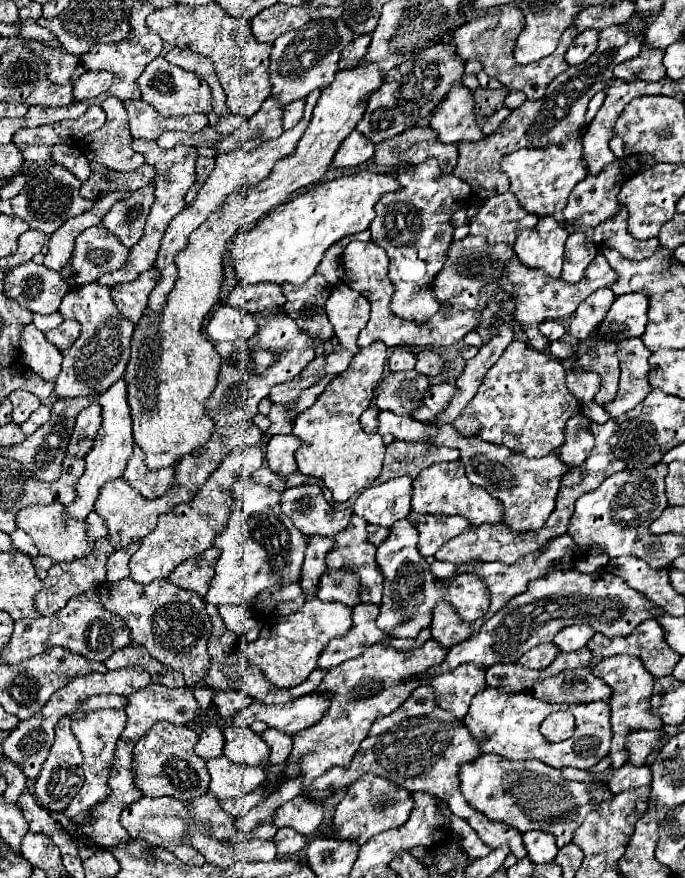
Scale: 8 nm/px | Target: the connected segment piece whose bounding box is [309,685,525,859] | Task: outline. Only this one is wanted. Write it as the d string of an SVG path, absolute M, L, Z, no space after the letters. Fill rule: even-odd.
M417 687L409 699L397 707L397 711L377 719L373 727L369 729L369 735L359 743L359 749L355 751L349 767L329 767L321 777L313 779L309 785L309 791L325 791L325 789L347 789L351 783L355 783L361 775L373 773L377 777L383 777L397 787L409 791L409 793L429 793L439 799L445 799L451 805L453 815L465 819L479 835L479 839L491 847L497 849L501 845L509 845L511 855L517 859L525 857L525 847L521 847L521 833L503 823L493 821L485 815L481 815L477 809L469 807L465 803L459 783L457 783L457 765L465 761L473 761L479 757L479 743L471 737L467 727L463 723L453 723L453 715L447 711L441 711L433 703L433 689L429 687Z

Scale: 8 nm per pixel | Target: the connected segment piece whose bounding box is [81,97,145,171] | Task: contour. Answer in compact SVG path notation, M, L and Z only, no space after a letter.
M107 97L101 107L107 113L107 121L99 131L93 131L81 139L83 155L89 161L101 163L113 171L135 171L145 163L145 159L131 149L133 137L123 103L115 97Z

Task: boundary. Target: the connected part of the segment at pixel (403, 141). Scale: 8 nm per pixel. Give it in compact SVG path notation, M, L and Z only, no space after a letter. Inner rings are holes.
M411 127L409 131L403 131L397 135L397 139L389 143L377 145L375 161L379 165L387 165L395 169L401 161L407 161L411 165L419 165L429 157L435 157L439 161L441 171L449 175L453 167L457 165L457 145L445 145L437 139L437 133L431 127Z

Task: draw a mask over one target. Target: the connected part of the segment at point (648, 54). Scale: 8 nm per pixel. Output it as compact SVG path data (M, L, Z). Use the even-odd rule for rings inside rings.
M643 45L635 59L623 61L615 67L615 77L623 81L657 81L665 77L665 67L661 63L665 51L653 51Z

